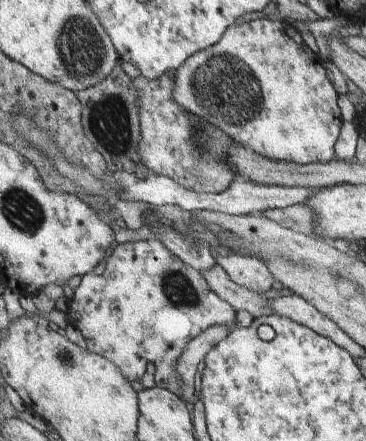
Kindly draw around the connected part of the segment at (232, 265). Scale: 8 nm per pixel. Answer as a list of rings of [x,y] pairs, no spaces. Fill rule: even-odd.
[[[238,253],[226,257],[214,254],[216,262],[228,273],[228,276],[245,289],[263,293],[272,288],[275,278],[264,261]]]

